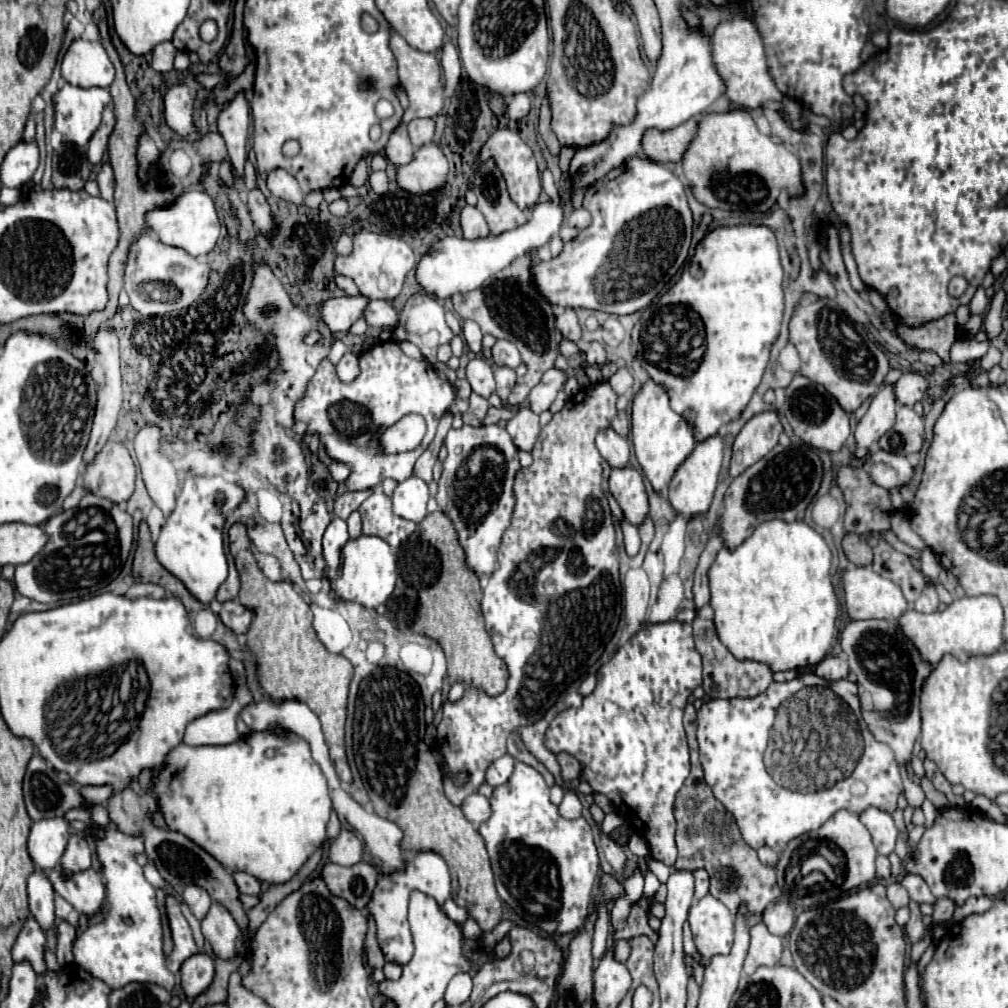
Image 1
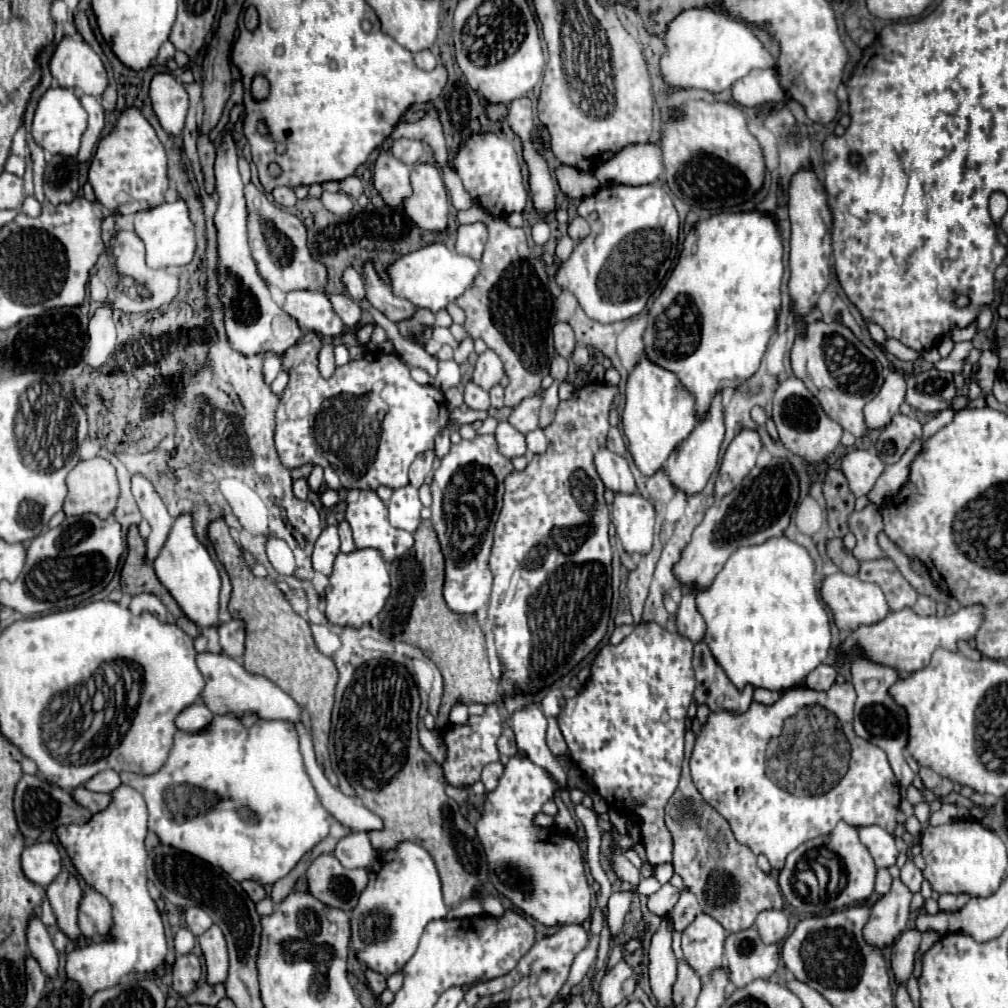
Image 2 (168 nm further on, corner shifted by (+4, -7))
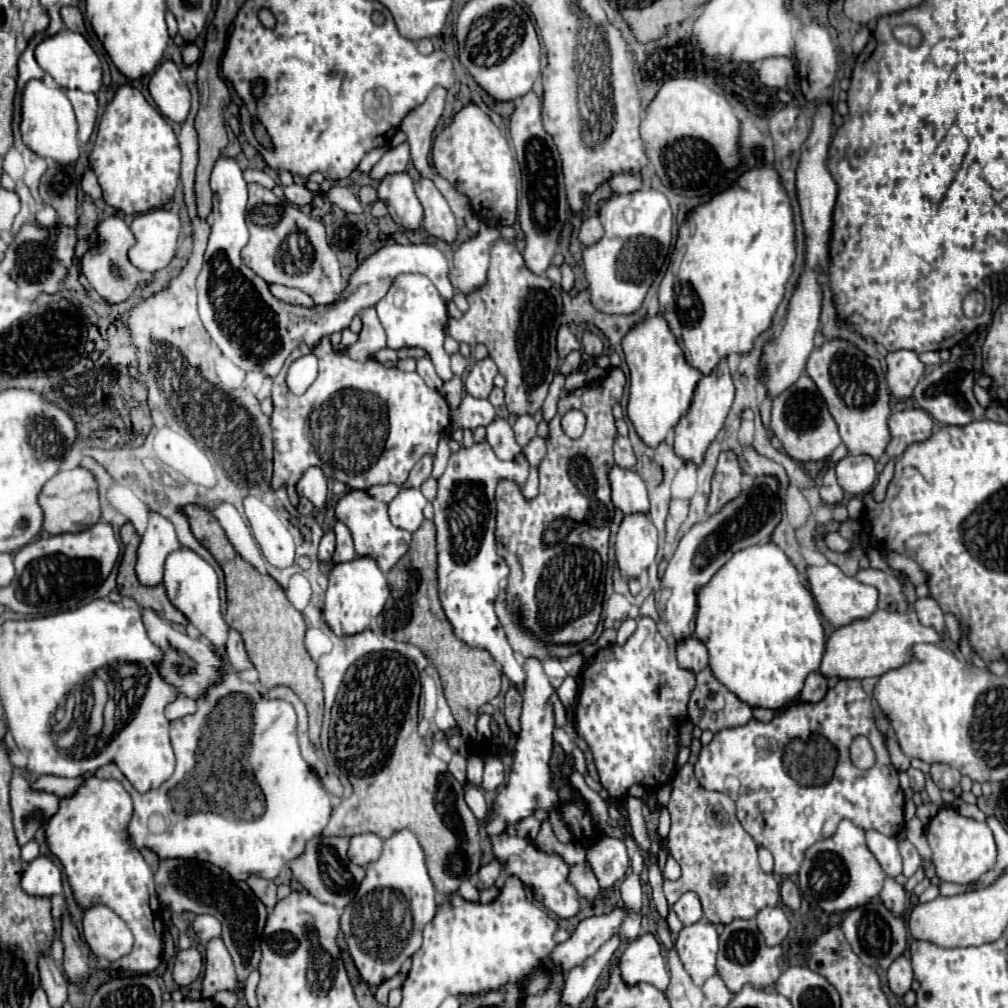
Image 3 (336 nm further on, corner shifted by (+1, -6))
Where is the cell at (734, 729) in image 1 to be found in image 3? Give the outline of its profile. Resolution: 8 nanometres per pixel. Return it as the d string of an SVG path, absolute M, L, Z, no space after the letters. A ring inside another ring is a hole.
M858 679L838 681L838 685L832 687L826 693L826 697L822 701L818 701L818 703L796 703L796 705L788 707L786 711L778 713L770 723L760 723L756 719L750 719L742 727L722 729L720 733L716 733L712 743L702 747L700 759L698 759L696 767L694 767L696 779L700 781L700 785L704 789L720 791L720 793L726 793L726 795L730 795L734 799L740 823L754 837L754 841L758 845L766 847L772 853L774 873L778 873L778 875L786 875L786 877L796 875L802 861L804 861L806 849L812 847L820 839L832 837L842 819L850 819L854 825L858 825L862 829L874 829L874 831L880 831L880 833L884 833L888 837L896 837L896 835L900 835L900 831L904 831L904 791L900 789L898 771L894 769L894 765L890 761L890 755L888 755L886 745L884 745L884 737L876 727L874 711L876 711L876 703L874 703L874 699L870 695L864 693ZM812 735L826 737L834 745L834 749L838 751L838 763L834 767L834 775L822 787L804 787L804 785L800 785L798 781L794 781L786 773L784 763L782 763L784 747L790 743L790 739L802 737L804 741L810 741ZM856 735L868 737L872 747L874 747L876 763L868 771L862 771L862 769L854 767L852 761L850 761L848 747L850 747L850 743L852 743L852 739Z

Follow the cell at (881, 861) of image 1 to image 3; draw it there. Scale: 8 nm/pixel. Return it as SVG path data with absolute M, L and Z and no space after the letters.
M892 877L886 879L884 889L880 893L880 899L882 899L882 903L886 905L886 909L894 917L904 917L904 911L906 911L906 891Z

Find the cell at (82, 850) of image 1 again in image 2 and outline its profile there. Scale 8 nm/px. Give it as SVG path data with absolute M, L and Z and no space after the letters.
M61 870L61 874L47 886L47 898L57 916L57 926L71 940L77 940L81 934L77 926L77 908L81 900L79 878L67 870Z

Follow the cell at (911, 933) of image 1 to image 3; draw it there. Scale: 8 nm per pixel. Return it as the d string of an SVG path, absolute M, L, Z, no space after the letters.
M906 955L898 957L890 969L888 969L888 985L890 985L890 991L898 997L902 997L906 991L910 991L910 985L912 985L912 965L910 965L910 959Z

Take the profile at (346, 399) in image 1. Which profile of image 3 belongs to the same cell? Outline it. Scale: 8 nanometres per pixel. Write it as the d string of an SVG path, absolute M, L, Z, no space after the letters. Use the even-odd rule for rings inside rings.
M324 337L324 341L316 349L308 349L308 345L298 345L290 353L284 369L274 377L272 403L274 413L270 421L274 437L274 489L280 485L296 485L308 467L320 467L328 479L338 479L354 489L370 489L372 485L386 483L402 487L410 469L420 461L420 457L424 453L436 453L436 445L450 425L450 407L446 399L436 389L430 389L416 371L406 373L398 367L388 369L374 359L368 359L364 363L354 361L346 353L336 353L328 337ZM308 353L314 353L318 357L318 377L306 389L306 393L294 395L286 387L286 371L296 359ZM380 399L386 403L390 429L384 449L380 447Z

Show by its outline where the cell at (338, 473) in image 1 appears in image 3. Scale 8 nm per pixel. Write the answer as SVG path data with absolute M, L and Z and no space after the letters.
M310 467L302 479L298 481L296 485L296 491L300 497L306 497L314 507L322 509L324 503L326 503L326 477L322 473L322 469L316 469L316 467Z

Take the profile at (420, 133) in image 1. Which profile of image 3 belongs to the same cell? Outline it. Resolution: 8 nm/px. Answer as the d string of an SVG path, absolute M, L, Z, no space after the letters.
M402 143L402 145L398 145L398 147L394 147L394 149L388 149L386 155L372 167L370 179L380 181L380 179L384 179L386 175L400 173L400 171L406 169L408 161L410 161L410 147L408 147L408 143Z

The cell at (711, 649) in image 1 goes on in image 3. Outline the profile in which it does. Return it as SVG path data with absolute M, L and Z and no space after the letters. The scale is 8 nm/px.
M706 667L696 675L696 685L690 693L688 719L712 733L718 733L726 727L740 727L752 719L752 709L738 701Z

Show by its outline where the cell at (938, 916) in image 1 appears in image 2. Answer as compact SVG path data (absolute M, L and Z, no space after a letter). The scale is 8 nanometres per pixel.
M941 894L939 896L939 910L941 912L957 912L961 910L965 904L969 902L969 898L965 898L965 894Z

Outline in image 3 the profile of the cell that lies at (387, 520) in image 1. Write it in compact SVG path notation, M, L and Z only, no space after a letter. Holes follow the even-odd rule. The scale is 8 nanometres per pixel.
M348 491L346 495L342 495L336 501L336 519L342 521L354 539L354 547L356 547L356 555L358 557L372 557L382 573L388 573L398 559L408 551L410 547L410 539L412 535L404 529L396 529L390 523L390 507L389 504L376 501L374 497L370 497L366 491ZM389 514L389 517L388 517Z

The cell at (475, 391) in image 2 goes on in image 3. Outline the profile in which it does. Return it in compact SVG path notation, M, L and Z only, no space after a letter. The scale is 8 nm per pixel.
M464 395L460 405L452 411L450 431L456 429L476 429L478 425L490 425L496 417L496 409L488 399L476 399L472 395Z

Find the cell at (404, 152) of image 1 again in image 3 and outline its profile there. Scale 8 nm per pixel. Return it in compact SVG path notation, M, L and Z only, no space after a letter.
M394 173L384 177L378 185L378 199L386 203L388 213L396 225L408 231L422 229L424 211L408 173Z

